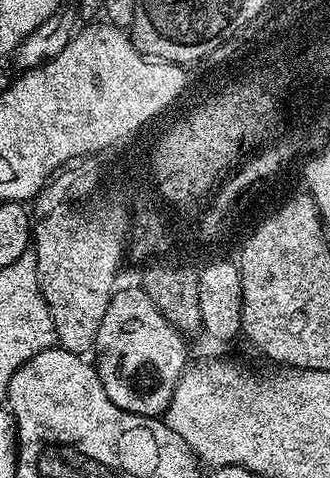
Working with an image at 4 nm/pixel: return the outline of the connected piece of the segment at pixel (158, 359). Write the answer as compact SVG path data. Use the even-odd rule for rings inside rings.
M144 288L114 291L94 345L96 351L101 351L97 369L111 402L140 416L162 415L189 360L184 340L184 335L163 318L155 302L147 298Z

